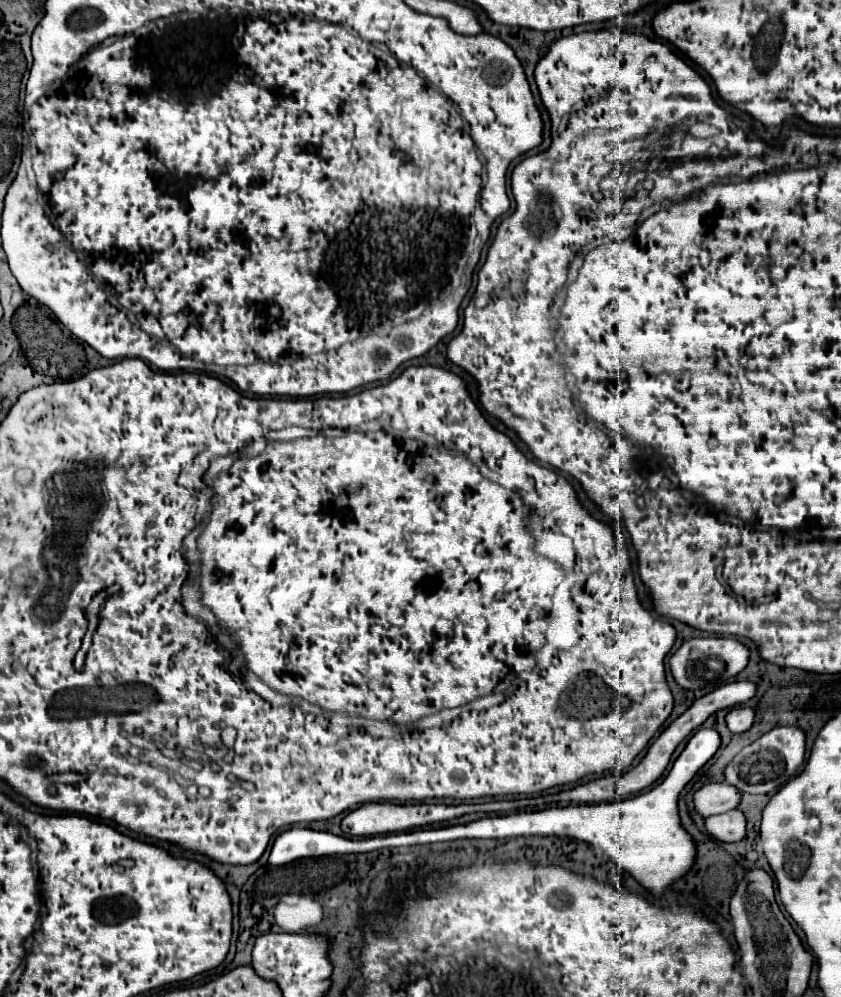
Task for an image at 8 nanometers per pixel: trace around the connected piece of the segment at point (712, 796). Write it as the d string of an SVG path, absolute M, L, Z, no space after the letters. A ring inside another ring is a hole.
M711 782L695 792L693 802L695 802L697 812L707 818L707 816L723 814L737 808L741 802L741 792L731 784Z

